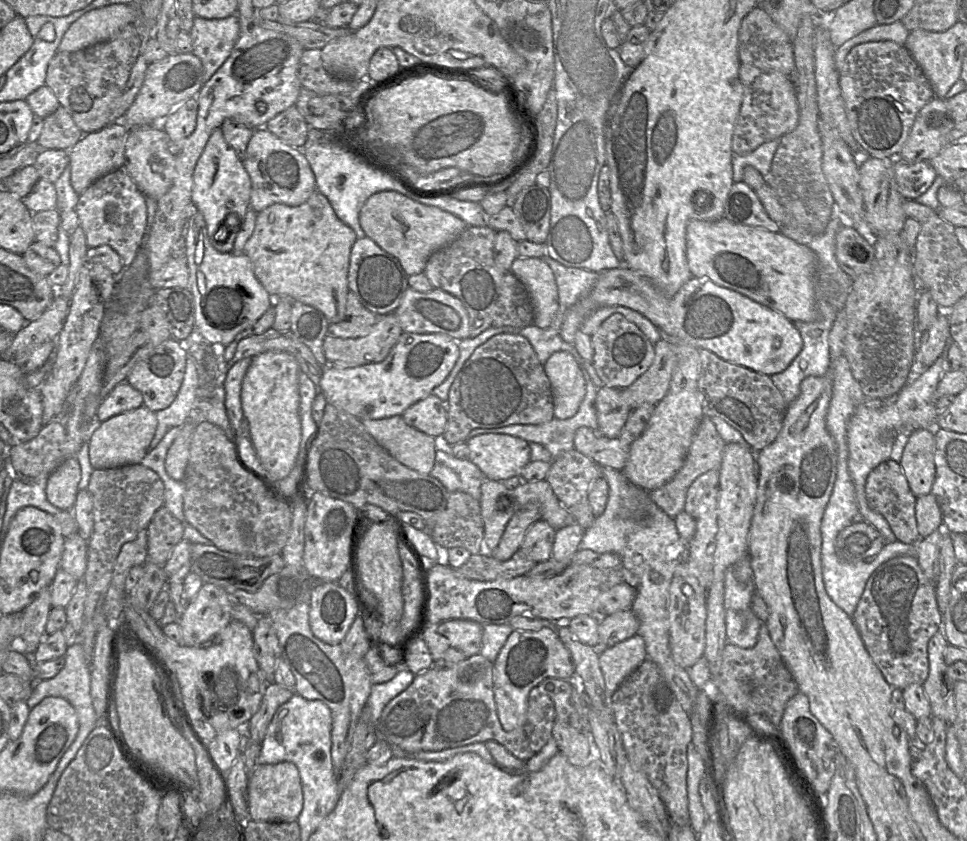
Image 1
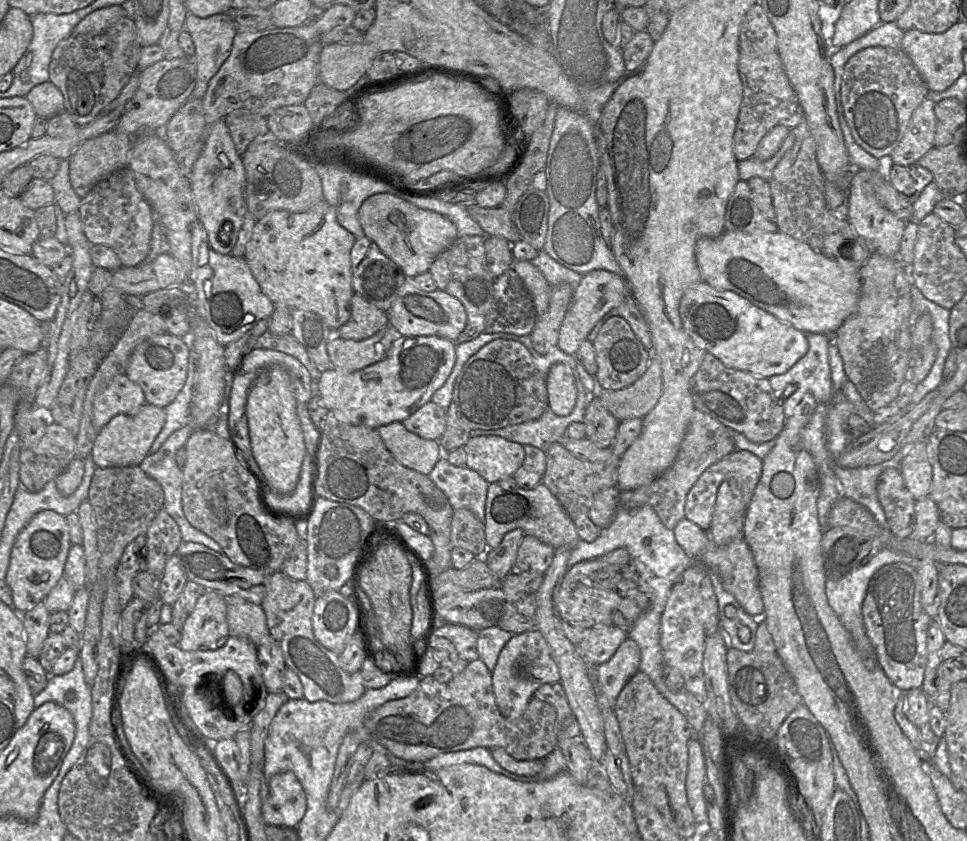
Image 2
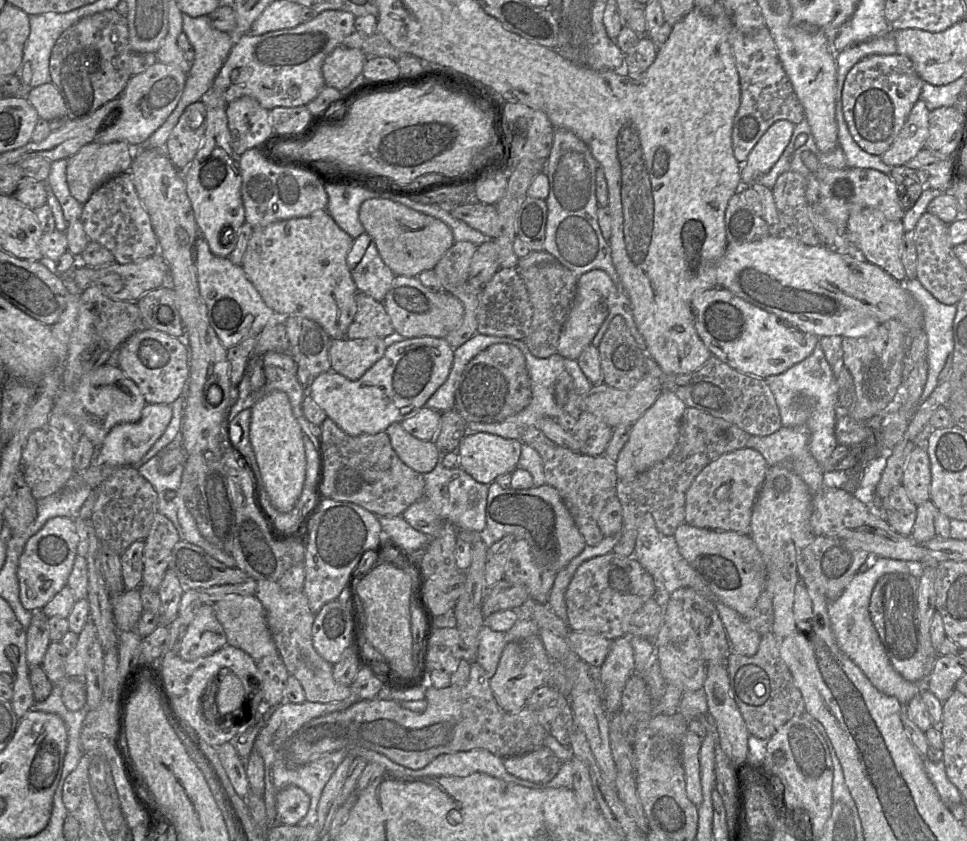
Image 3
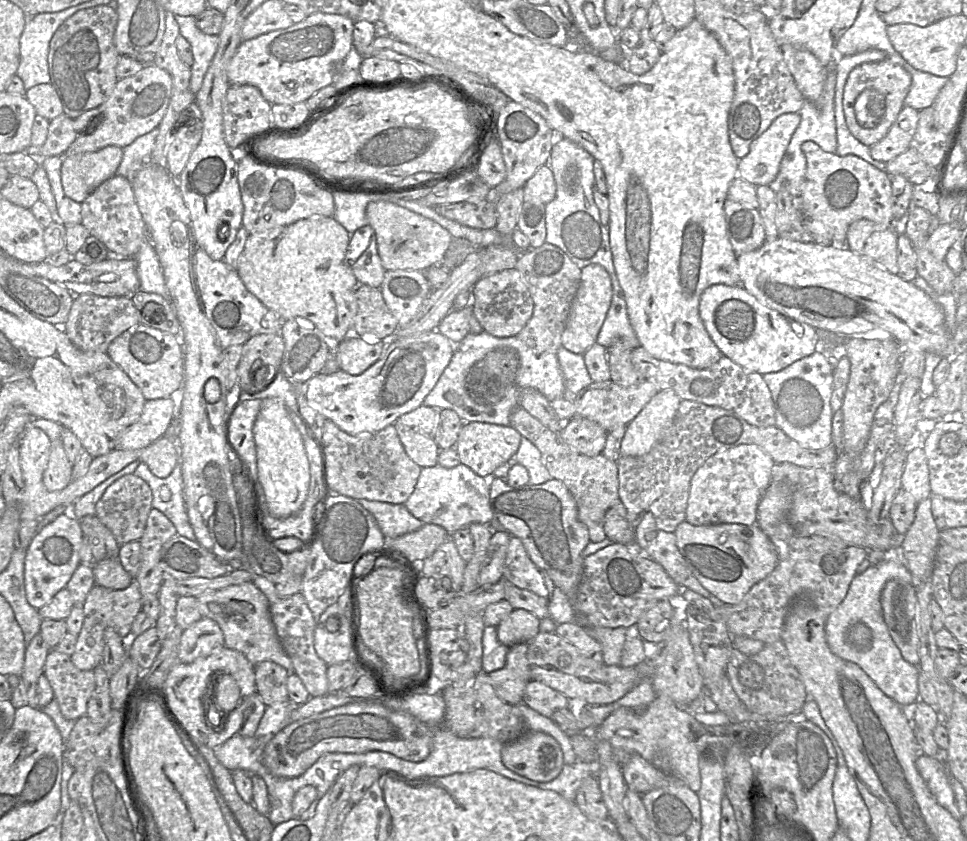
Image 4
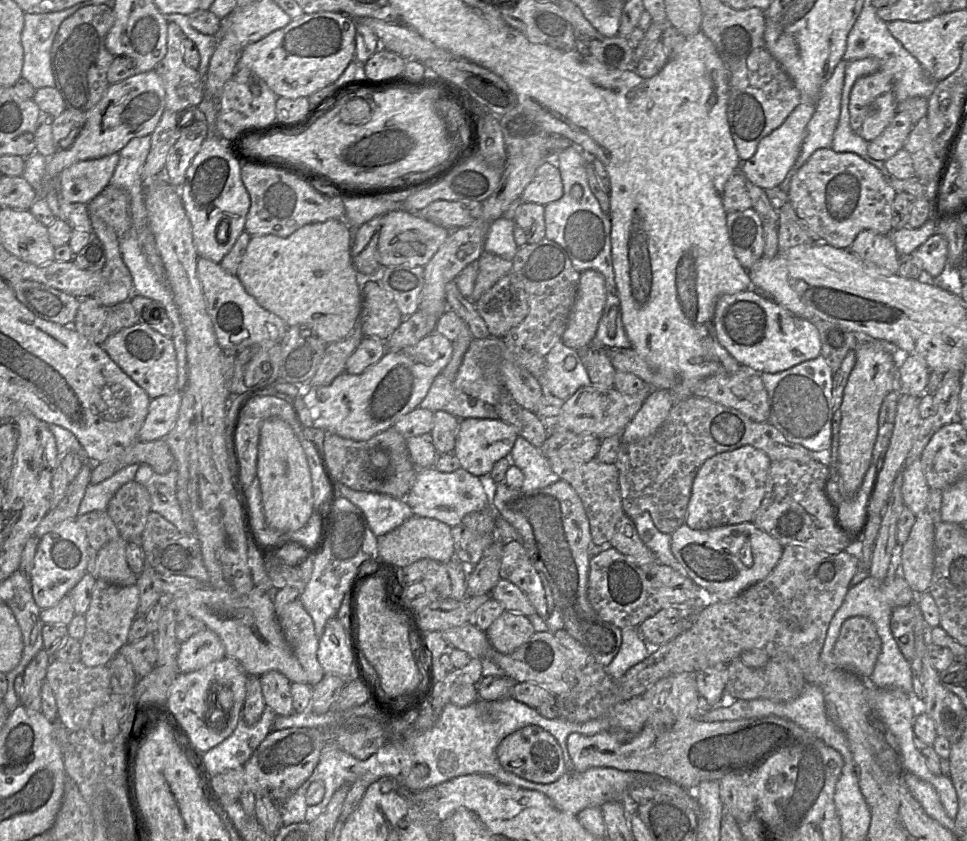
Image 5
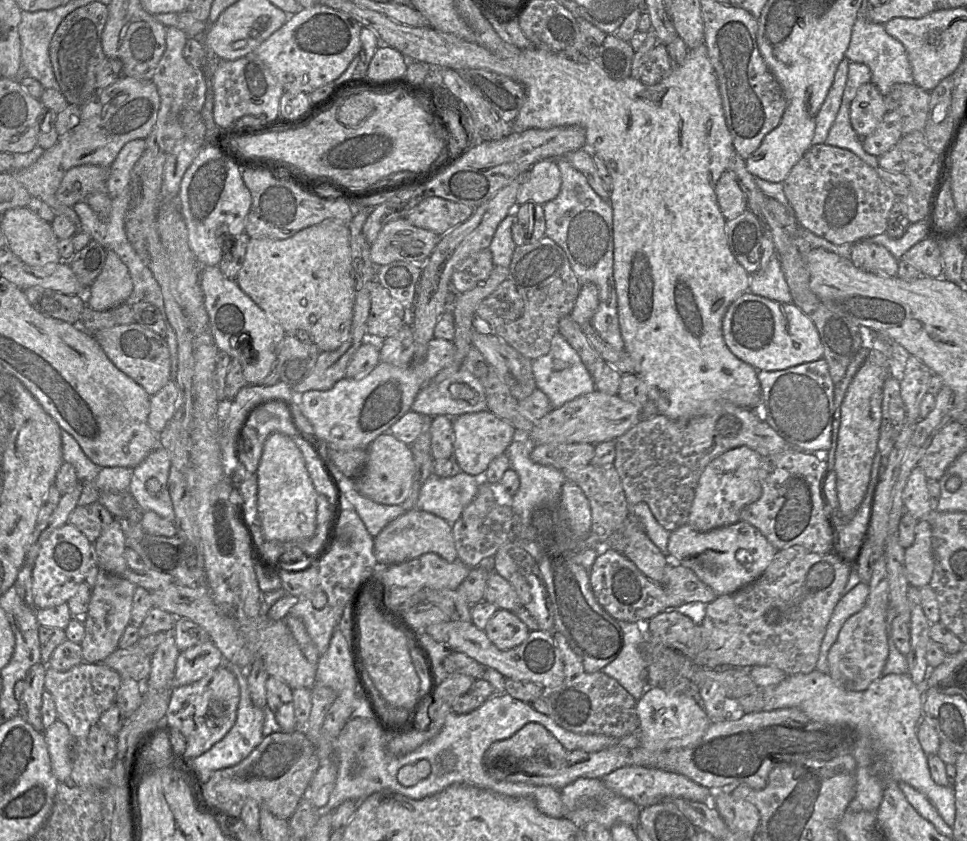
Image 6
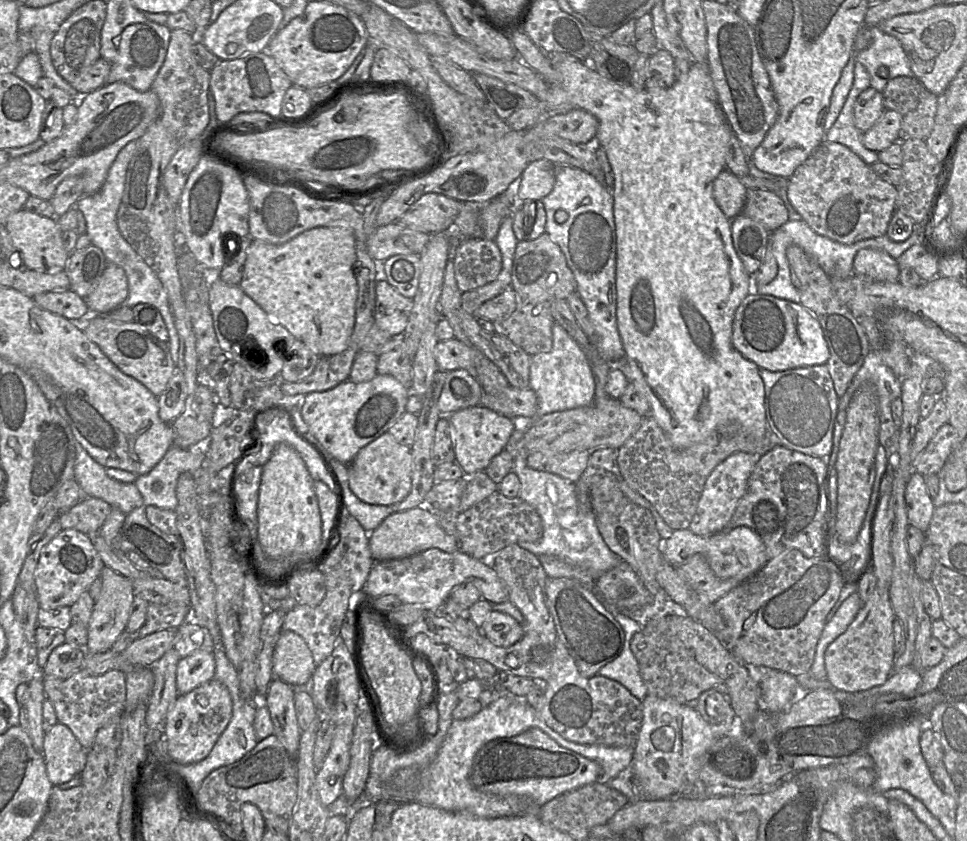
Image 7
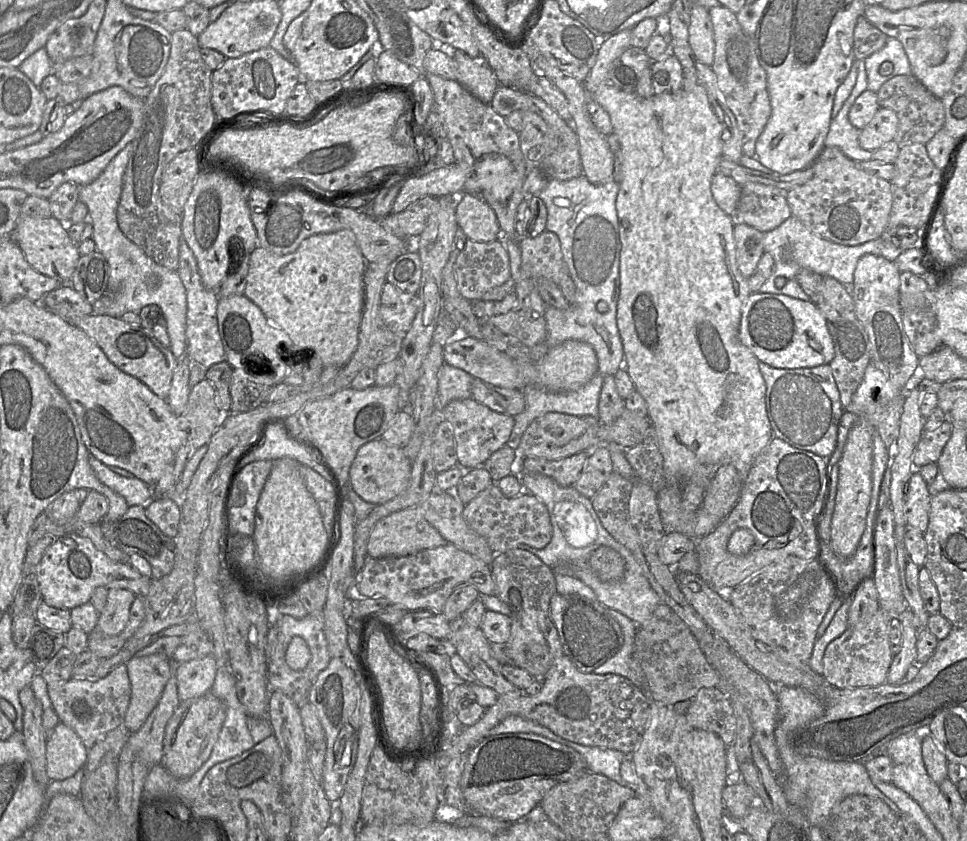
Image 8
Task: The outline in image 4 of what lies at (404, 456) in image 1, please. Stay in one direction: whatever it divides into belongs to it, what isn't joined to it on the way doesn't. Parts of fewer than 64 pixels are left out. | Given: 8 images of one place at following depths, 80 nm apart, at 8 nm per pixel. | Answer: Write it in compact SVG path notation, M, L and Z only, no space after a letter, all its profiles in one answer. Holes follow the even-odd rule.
M399 423L393 424L410 459L421 468L438 465L440 448L432 438L410 431Z

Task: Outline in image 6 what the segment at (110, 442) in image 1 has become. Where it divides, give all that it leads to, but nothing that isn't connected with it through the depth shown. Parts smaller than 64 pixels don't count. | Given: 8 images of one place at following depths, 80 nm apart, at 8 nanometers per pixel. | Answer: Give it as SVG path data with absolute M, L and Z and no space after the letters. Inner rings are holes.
M170 380L158 394L151 396L148 424L153 431L160 434L164 430L181 406L182 398L175 380Z

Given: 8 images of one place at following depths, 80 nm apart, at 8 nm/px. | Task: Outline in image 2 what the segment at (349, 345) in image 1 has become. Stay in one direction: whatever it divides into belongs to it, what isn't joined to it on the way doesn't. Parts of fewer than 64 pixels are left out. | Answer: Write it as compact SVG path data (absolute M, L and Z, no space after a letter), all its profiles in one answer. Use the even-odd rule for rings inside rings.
M390 324L375 335L360 341L342 339L334 334L327 343L327 353L332 367L355 372L382 361L399 336L401 335Z

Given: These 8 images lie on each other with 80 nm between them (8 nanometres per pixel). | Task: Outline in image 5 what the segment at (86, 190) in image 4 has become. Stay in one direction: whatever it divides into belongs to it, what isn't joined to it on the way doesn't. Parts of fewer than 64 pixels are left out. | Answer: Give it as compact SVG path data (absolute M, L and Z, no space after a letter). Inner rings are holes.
M119 153L76 162L59 175L60 195L69 203L87 204L106 188L119 161Z

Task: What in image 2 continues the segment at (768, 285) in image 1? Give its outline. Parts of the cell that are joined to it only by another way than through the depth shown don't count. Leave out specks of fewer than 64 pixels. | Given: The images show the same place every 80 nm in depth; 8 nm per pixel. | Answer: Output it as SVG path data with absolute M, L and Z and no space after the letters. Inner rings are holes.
M725 231L717 238L702 237L696 242L695 257L703 281L746 298L805 333L835 334L857 309L859 272L845 271L822 252L780 231Z

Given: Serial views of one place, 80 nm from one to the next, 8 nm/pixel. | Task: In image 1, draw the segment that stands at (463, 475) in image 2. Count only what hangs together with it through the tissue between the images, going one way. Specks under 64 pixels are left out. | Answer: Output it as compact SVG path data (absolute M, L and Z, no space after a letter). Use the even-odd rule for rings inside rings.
M437 450L430 475L438 479L449 492L464 492L477 501L485 475L469 459L458 459L446 451Z

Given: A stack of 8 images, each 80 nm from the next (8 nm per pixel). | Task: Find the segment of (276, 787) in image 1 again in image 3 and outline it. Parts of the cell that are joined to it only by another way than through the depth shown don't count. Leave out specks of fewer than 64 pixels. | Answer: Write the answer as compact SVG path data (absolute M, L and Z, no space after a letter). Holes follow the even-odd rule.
M289 785L276 796L277 822L286 825L297 825L309 809L310 797L301 788Z

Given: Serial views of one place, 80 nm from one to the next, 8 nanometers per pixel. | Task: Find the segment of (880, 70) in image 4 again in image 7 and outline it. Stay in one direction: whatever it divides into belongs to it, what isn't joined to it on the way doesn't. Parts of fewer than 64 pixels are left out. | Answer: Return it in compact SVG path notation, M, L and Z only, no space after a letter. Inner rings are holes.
M872 87L867 88L857 97L853 109L855 127L862 133L871 129L884 113L883 97Z

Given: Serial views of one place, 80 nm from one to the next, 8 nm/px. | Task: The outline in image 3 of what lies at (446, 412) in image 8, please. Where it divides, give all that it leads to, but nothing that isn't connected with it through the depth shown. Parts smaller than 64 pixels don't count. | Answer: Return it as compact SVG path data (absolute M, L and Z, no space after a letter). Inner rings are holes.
M468 432L456 452L461 469L477 482L491 484L502 474L512 474L517 468L521 450L520 440L485 432Z

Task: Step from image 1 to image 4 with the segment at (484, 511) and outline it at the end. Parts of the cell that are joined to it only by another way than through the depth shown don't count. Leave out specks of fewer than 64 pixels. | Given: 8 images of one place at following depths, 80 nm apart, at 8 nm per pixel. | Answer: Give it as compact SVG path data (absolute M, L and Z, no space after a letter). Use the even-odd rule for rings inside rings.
M495 478L490 487L494 518L511 537L521 540L530 560L553 581L571 601L572 607L583 574L583 551L590 542L587 526L579 520L577 503L560 480L520 488Z

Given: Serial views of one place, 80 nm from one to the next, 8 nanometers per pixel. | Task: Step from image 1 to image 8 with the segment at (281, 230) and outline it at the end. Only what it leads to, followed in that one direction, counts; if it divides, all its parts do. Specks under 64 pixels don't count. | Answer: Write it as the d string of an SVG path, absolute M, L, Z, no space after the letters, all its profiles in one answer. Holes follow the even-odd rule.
M350 230L312 235L304 239L294 252L285 255L277 255L258 246L249 256L244 296L255 303L272 324L288 334L295 348L310 351L323 366L343 367L358 346L366 265Z

